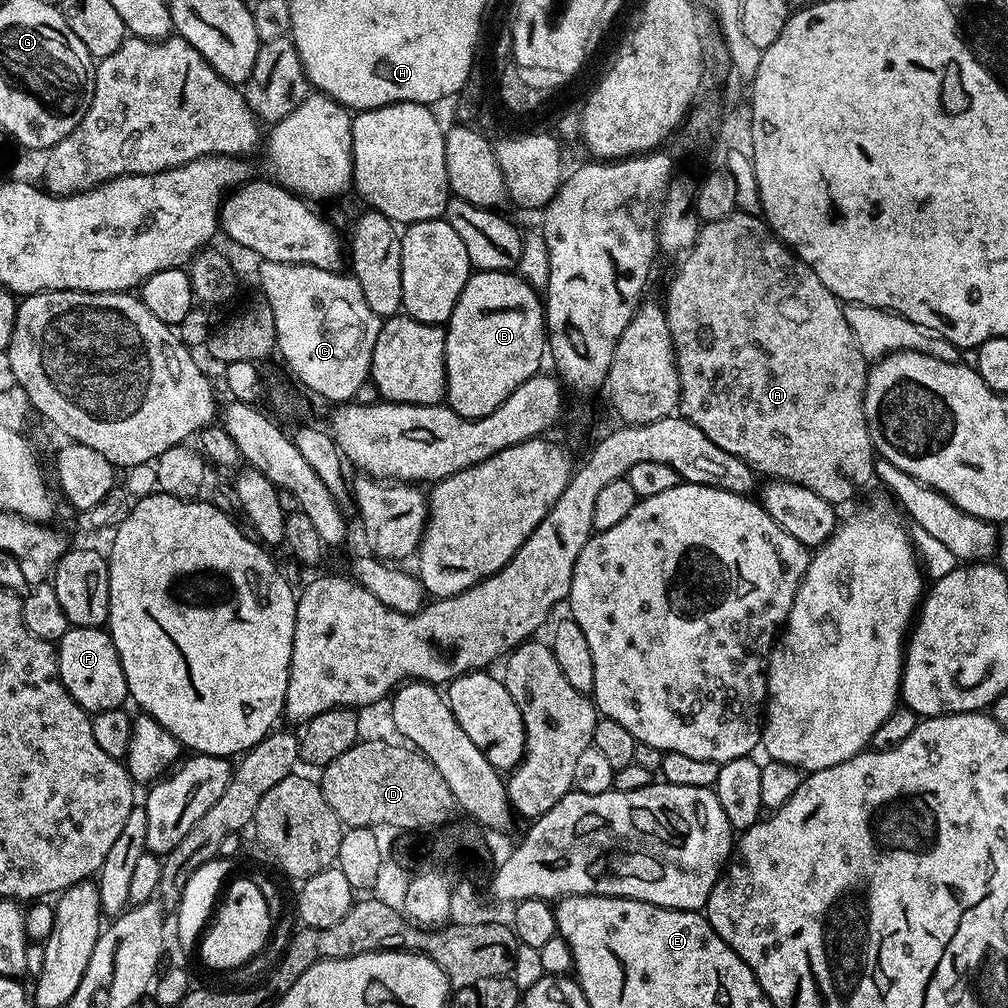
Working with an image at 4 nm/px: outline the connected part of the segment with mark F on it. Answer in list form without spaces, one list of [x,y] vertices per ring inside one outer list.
[[[69,627],[67,634],[58,642],[56,661],[62,686],[66,686],[70,698],[74,698],[85,712],[95,714],[118,708],[129,699],[126,674],[122,670],[118,650],[104,628]]]

